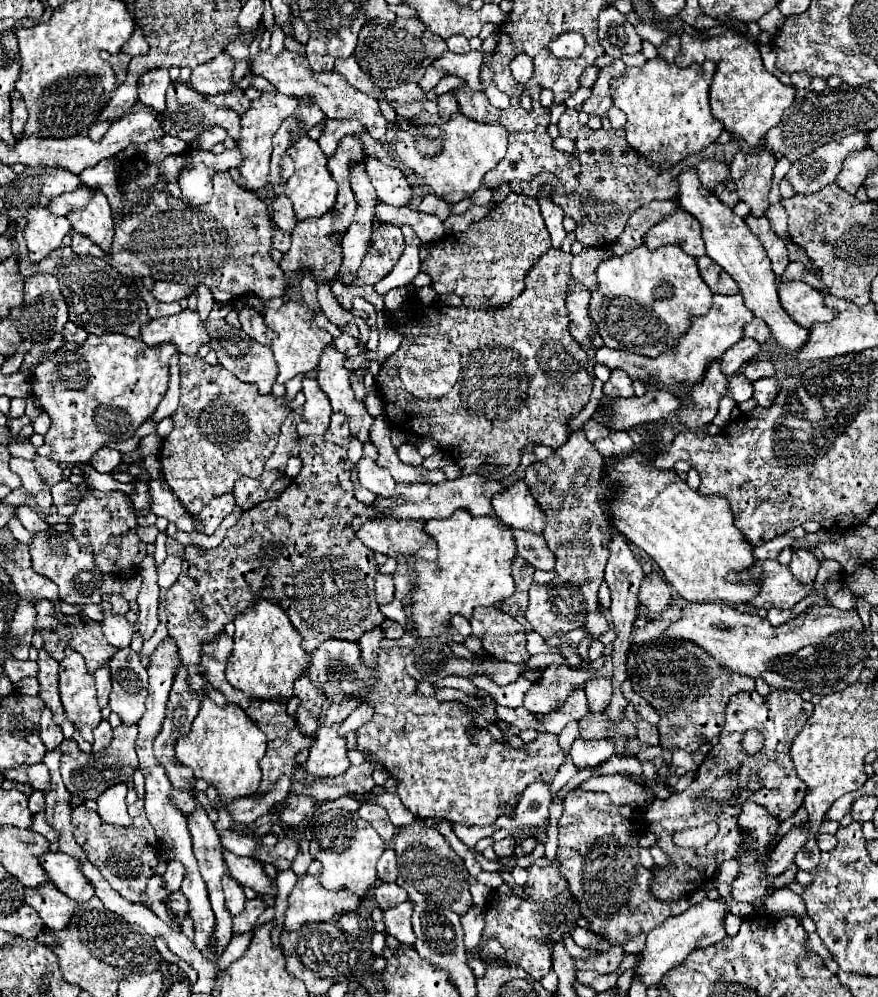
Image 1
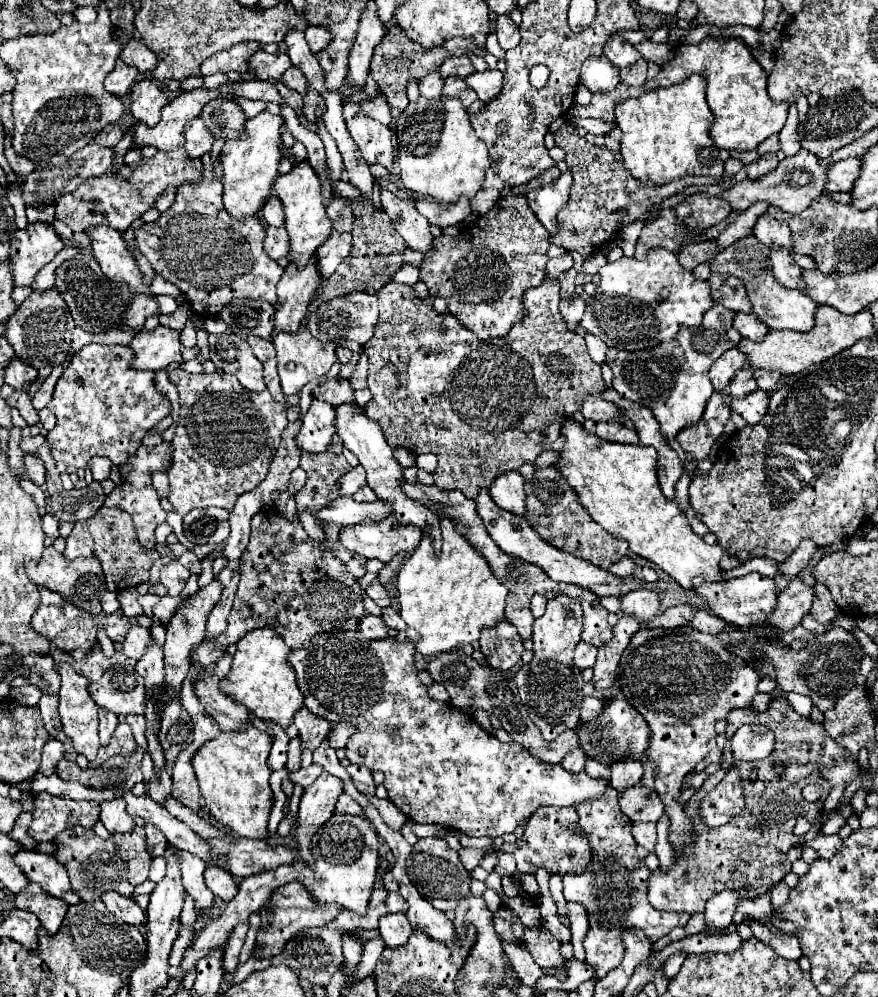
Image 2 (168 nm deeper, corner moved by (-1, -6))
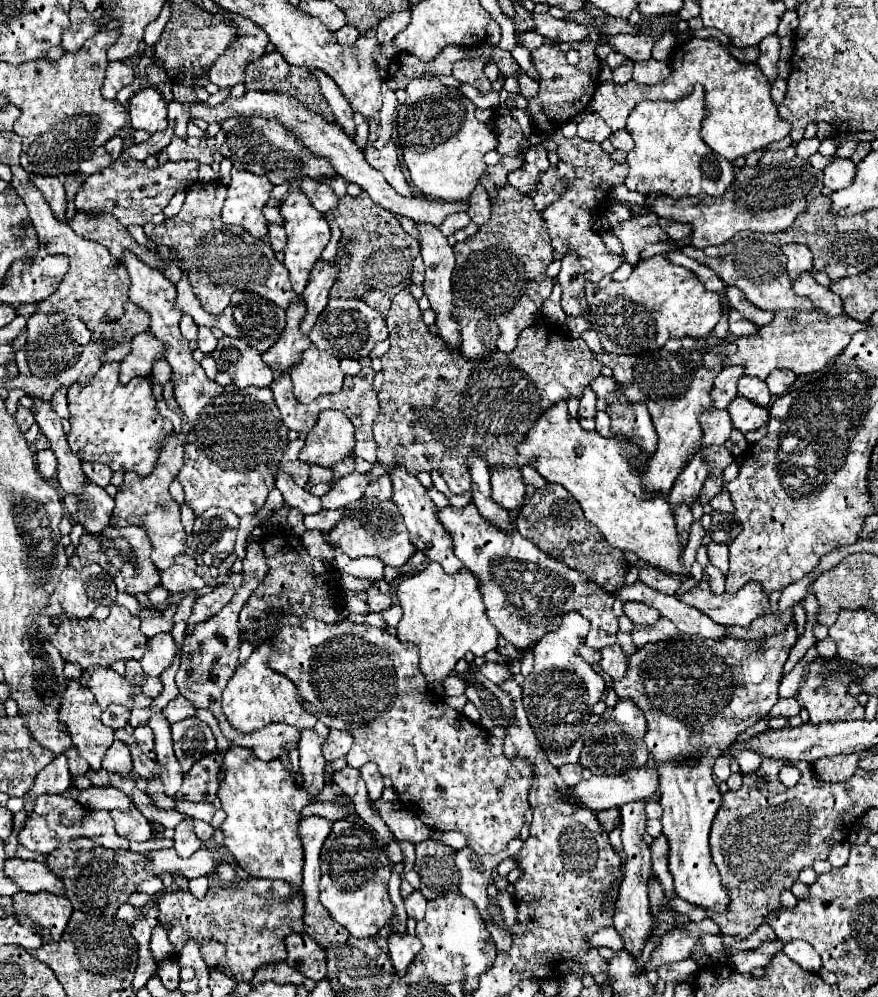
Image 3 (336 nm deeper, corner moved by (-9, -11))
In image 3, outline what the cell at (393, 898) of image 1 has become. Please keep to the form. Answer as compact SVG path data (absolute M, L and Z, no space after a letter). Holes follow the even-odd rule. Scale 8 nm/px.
M414 891L412 895L408 895L404 899L404 905L406 905L406 911L408 911L408 917L420 921L424 917L424 911L426 911L426 897L420 893L420 891Z

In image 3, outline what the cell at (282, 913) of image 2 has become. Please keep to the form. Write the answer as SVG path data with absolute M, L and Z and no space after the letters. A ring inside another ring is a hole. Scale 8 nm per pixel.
M246 879L232 887L214 885L200 901L188 891L166 891L156 899L160 921L172 925L170 941L176 951L192 937L198 945L216 939L226 945L226 957L218 969L226 971L236 981L250 981L254 971L262 965L286 961L284 937L288 933L304 931L304 895L302 889L292 893L292 885L274 879Z

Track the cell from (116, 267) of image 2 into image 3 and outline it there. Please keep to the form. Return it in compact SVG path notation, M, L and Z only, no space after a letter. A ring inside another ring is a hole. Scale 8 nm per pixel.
M124 253L122 263L132 281L128 297L150 315L150 331L168 345L164 357L172 367L174 397L190 423L184 445L184 467L178 473L186 495L184 503L194 515L202 515L210 507L230 509L238 517L256 513L274 487L274 475L288 445L288 427L280 421L272 391L268 387L236 389L236 385L222 389L216 381L208 379L180 333L178 321L182 313L174 307L176 287L158 269L140 263L134 253Z

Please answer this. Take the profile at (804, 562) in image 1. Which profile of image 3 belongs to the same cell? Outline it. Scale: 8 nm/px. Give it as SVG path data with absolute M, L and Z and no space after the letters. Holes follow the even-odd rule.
M790 621L782 633L768 635L758 641L746 639L724 639L712 641L704 637L674 635L666 641L646 643L630 655L628 669L620 681L614 681L616 695L632 699L644 713L648 721L648 731L644 743L654 757L656 769L660 773L660 805L664 807L662 815L662 833L670 845L670 873L674 877L676 895L684 901L712 909L716 913L724 911L728 905L728 895L720 883L720 875L710 857L708 835L712 819L720 807L722 795L712 775L714 761L736 741L736 735L746 731L758 721L760 715L766 715L778 701L778 685L782 679L782 667L798 639L796 623Z

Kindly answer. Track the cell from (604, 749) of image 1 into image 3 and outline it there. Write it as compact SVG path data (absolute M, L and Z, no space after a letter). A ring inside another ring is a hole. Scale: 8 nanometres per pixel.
M576 763L576 765L562 765L558 771L560 771L560 775L562 775L566 785L576 785L582 779L584 767L580 763Z

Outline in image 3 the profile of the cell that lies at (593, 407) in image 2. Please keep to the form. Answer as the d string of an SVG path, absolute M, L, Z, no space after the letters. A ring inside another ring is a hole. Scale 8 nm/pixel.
M590 387L584 389L584 395L582 395L582 399L580 399L578 415L580 415L580 417L590 417L590 419L596 417L596 393L594 393Z

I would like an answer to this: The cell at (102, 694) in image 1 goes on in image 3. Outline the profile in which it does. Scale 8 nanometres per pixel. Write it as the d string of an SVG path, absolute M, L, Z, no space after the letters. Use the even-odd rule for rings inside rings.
M116 737L114 743L110 745L110 749L106 751L106 757L104 757L102 767L104 767L106 771L120 771L120 775L124 775L124 773L130 775L130 769L132 769L130 747Z

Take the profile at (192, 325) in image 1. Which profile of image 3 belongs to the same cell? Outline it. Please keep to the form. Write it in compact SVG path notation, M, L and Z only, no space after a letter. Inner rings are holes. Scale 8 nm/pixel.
M150 331L138 333L130 341L132 351L126 359L120 361L120 381L128 383L132 377L148 377L152 373L152 365L158 357L164 355L164 343L152 337Z

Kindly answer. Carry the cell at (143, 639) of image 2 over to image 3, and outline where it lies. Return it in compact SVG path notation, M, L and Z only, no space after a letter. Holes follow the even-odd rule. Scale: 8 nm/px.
M160 633L148 639L148 653L144 653L144 657L140 659L144 673L152 677L160 677L160 673L170 667L174 655L176 655L176 647L170 633Z

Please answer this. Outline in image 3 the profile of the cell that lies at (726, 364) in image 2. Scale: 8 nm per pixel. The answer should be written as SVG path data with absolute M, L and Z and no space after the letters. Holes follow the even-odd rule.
M740 365L734 367L724 367L718 377L714 379L714 389L712 389L712 401L716 409L726 409L732 399L738 397L736 383L744 375L744 369Z

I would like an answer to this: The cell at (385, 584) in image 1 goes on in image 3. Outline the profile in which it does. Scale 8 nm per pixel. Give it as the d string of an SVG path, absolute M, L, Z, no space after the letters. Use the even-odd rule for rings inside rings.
M376 581L370 589L368 589L368 605L372 611L384 611L392 605L392 595L390 595L390 587L386 581Z

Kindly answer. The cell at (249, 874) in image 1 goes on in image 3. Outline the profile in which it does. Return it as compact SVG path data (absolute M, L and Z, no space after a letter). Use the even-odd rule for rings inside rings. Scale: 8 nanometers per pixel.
M90 787L90 789L80 789L76 791L76 801L88 809L120 809L120 811L130 811L134 801L120 789L112 787Z

